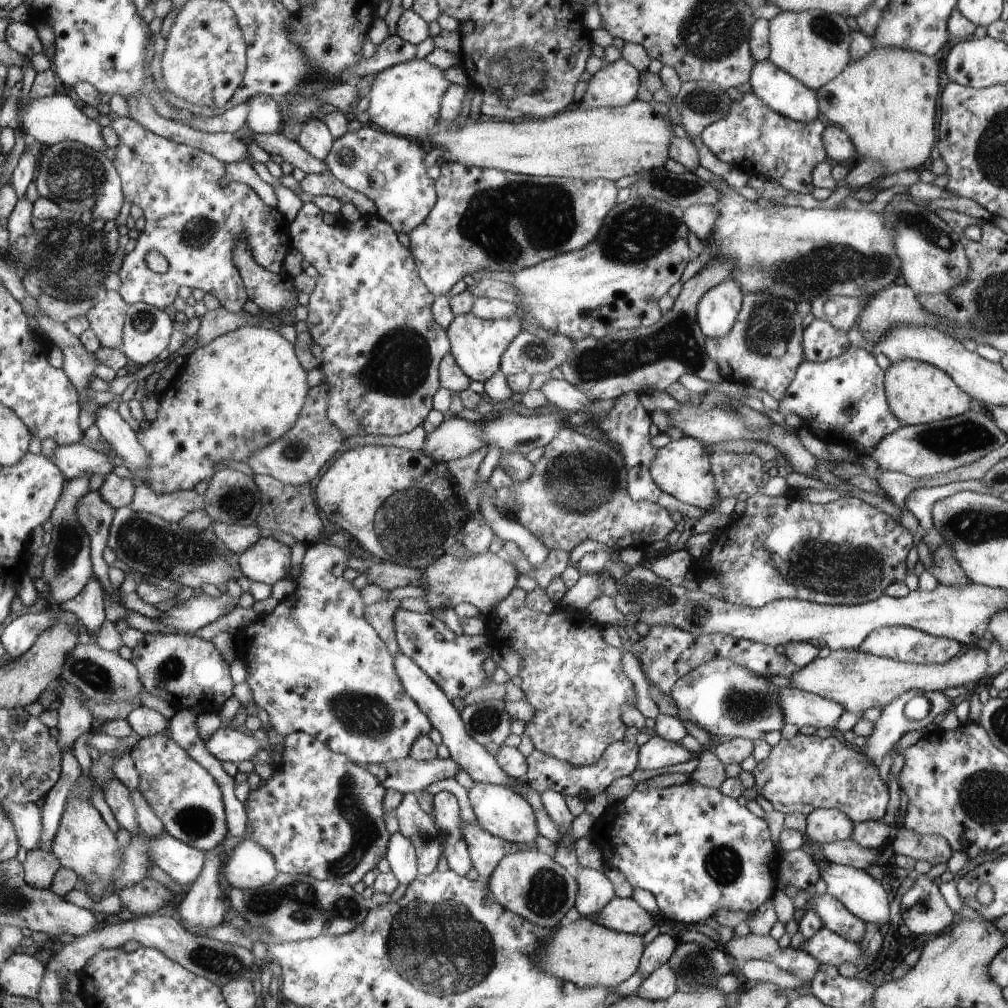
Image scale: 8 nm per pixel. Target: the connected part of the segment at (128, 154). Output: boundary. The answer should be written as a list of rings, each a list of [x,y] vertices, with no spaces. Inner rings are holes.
[[[112,116],[110,127],[116,132],[120,142],[116,146],[116,156],[112,162],[121,179],[124,200],[140,207],[146,220],[146,228],[141,231],[136,248],[125,254],[122,260],[123,268],[118,270],[122,284],[117,292],[130,305],[140,302],[163,310],[172,309],[179,288],[185,286],[193,291],[200,289],[211,294],[218,299],[222,308],[230,312],[242,312],[246,294],[244,286],[240,284],[242,278],[238,274],[238,268],[232,260],[233,238],[236,235],[247,237],[246,242],[254,262],[273,274],[280,274],[284,256],[290,246],[289,221],[282,218],[274,207],[268,208],[252,187],[242,182],[226,180],[226,162],[214,158],[214,154],[206,154],[204,150],[162,138],[129,117]],[[151,251],[166,258],[169,263],[168,272],[156,274],[148,268],[145,257]]]

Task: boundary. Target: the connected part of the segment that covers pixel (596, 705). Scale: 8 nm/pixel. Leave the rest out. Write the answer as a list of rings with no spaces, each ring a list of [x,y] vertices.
[[[514,588],[512,594],[504,598],[498,608],[487,617],[485,635],[492,644],[492,651],[512,648],[524,658],[515,682],[525,693],[525,701],[534,708],[534,718],[526,722],[524,734],[532,740],[535,750],[562,759],[562,762],[568,762],[570,766],[592,766],[600,762],[602,754],[614,742],[624,738],[626,726],[620,722],[623,708],[636,708],[634,684],[628,680],[620,666],[622,648],[616,650],[608,646],[600,636],[600,626],[603,624],[596,626],[596,620],[590,620],[585,611],[559,607],[551,614],[536,612],[526,606],[527,594],[522,588]]]

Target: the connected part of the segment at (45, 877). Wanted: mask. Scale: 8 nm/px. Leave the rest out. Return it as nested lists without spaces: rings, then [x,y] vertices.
[[[48,848],[33,849],[28,851],[22,866],[25,868],[25,883],[37,889],[50,889],[56,872],[60,870],[61,862]]]

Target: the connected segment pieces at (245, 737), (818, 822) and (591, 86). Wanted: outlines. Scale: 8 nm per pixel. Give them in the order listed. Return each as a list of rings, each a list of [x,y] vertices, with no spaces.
[[[218,728],[208,740],[203,740],[208,752],[220,763],[251,761],[260,750],[269,750],[270,746],[256,740],[253,734],[242,734],[231,728]]]
[[[818,808],[806,816],[804,836],[820,845],[850,839],[855,823],[837,809]]]
[[[624,58],[603,66],[587,82],[586,94],[580,107],[591,110],[597,107],[624,107],[637,101],[641,90],[639,71]]]

